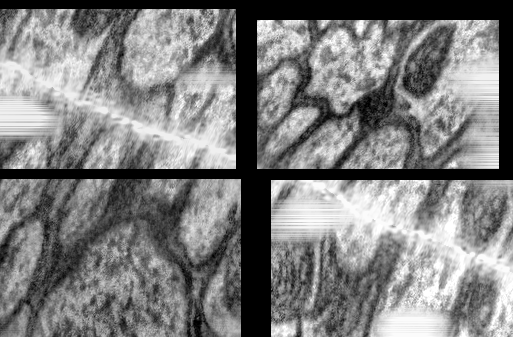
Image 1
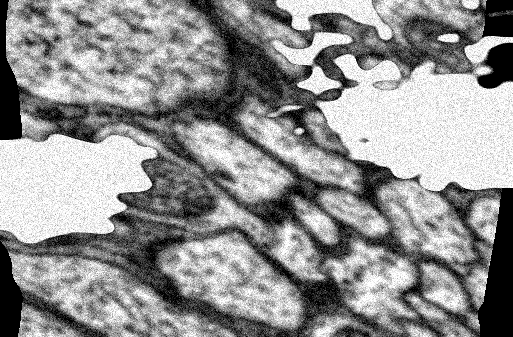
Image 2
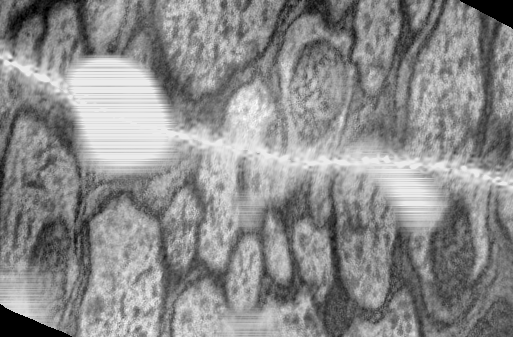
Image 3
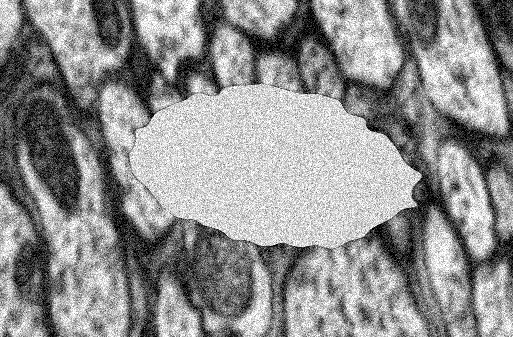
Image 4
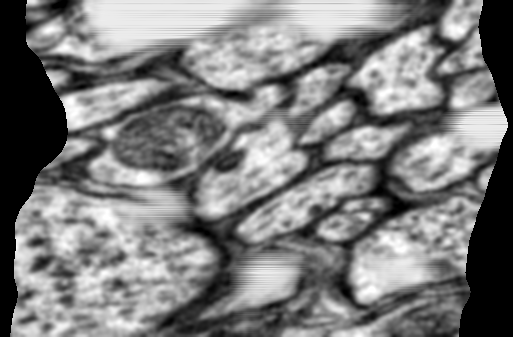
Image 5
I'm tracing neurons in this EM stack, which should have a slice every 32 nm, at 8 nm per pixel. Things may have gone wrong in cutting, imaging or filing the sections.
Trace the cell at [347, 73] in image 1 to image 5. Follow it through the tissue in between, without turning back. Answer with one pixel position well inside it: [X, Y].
[402, 76]

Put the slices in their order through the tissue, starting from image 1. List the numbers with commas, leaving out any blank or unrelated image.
1, 2, 3, 4, 5

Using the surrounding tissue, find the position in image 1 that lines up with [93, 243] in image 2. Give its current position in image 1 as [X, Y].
[345, 334]

